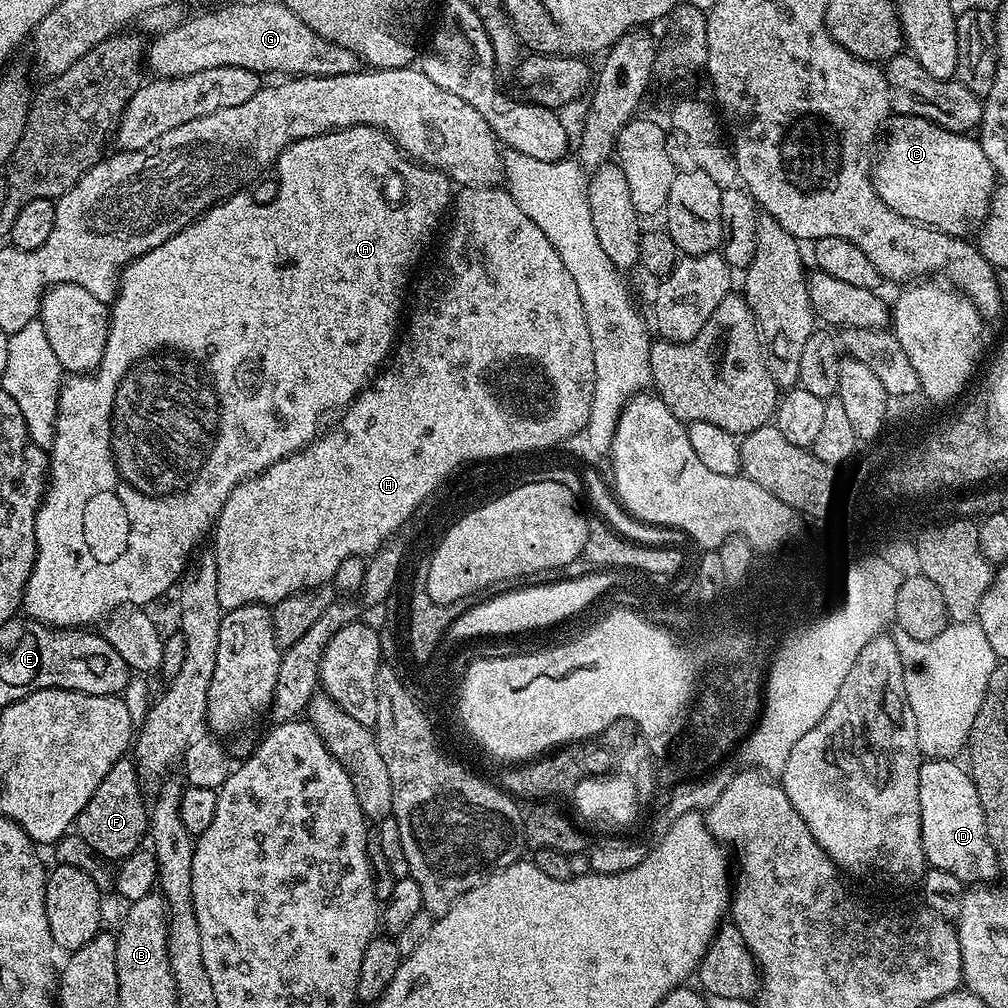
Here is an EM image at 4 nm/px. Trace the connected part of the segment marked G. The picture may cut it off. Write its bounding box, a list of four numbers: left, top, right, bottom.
[146,2,362,78]

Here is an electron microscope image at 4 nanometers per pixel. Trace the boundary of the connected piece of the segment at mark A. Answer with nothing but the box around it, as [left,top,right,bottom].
[22,126,454,628]

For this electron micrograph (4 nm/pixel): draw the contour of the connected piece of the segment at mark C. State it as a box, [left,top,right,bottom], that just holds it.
[872,115,998,238]

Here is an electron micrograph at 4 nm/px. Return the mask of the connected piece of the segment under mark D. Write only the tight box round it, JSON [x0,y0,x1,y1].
[918,759,1001,886]

